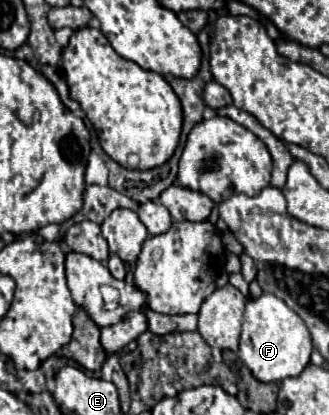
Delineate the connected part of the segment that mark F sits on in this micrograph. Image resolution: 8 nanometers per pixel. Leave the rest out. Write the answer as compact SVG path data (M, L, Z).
M266 292L258 300L250 300L246 304L238 354L258 380L282 382L286 378L300 376L310 362L312 348L312 338L304 320L288 308L282 298Z

